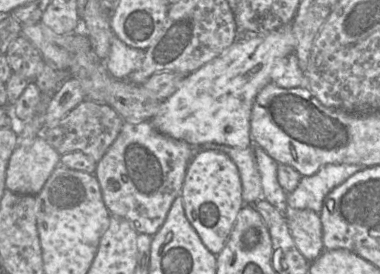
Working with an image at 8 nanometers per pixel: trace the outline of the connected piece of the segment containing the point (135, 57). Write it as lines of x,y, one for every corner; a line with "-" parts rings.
114,35
111,39
109,55
103,62
112,77
126,80
130,73
140,67
144,57
145,50
132,48

